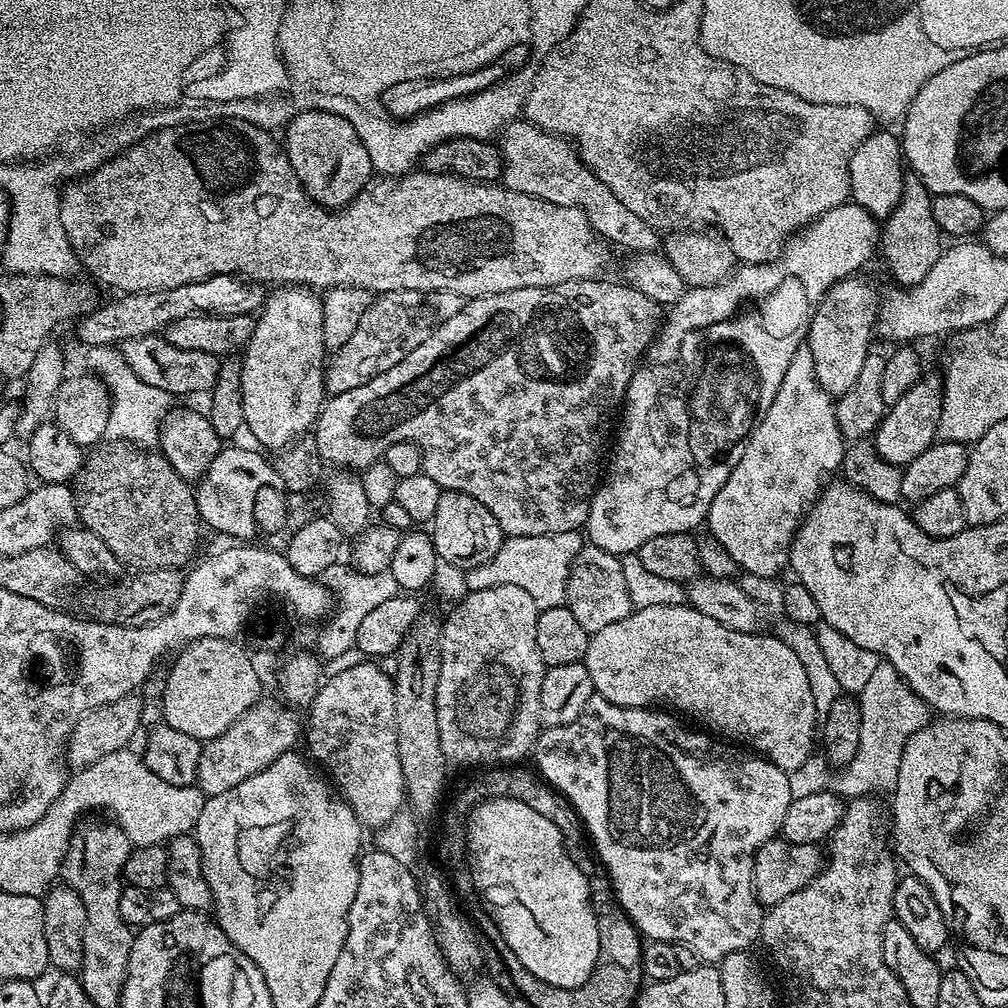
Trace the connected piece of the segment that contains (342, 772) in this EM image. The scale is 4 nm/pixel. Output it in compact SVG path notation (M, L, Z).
M361 662L350 666L346 670L342 670L338 674L328 676L327 679L321 683L320 689L316 691L316 697L312 699L310 707L307 709L306 715L306 744L308 740L308 752L307 755L311 757L313 761L321 760L326 767L332 771L331 779L340 786L339 791L341 797L347 801L347 803L354 810L357 819L363 827L372 827L372 830L378 830L388 824L389 821L396 816L396 813L403 807L404 804L404 779L402 778L402 762L398 762L398 734L396 733L396 723L394 722L394 690L396 689L395 679L391 675L388 676L379 668L379 663L376 662Z

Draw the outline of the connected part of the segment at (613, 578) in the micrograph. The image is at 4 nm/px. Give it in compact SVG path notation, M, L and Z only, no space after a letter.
M585 543L572 560L568 571L568 595L566 606L582 622L582 630L588 633L603 630L613 622L622 622L634 610L630 590L626 590L626 577L622 574L622 559L598 546Z

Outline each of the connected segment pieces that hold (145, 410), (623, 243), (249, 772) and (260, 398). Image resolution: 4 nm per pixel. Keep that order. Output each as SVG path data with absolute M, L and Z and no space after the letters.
M112 346L89 347L86 353L88 353L87 371L99 376L112 396L107 435L113 436L116 440L129 440L132 444L141 444L144 448L150 447L151 444L153 447L160 439L160 421L169 411L170 396L167 392L142 382L126 364L119 349Z
M522 118L517 120L507 126L506 136L500 141L501 157L505 163L501 171L503 187L542 198L556 206L582 210L601 239L612 241L628 252L659 249L659 233L615 197L614 192L581 162L569 141L550 135Z
M261 699L242 718L230 726L218 738L207 741L201 747L196 771L195 787L204 791L205 797L226 794L226 790L234 790L246 778L266 770L278 758L293 751L302 740L302 720L291 707L277 702L275 699Z
M303 286L277 287L267 293L255 322L240 364L244 423L261 449L283 450L315 425L326 403L321 297Z

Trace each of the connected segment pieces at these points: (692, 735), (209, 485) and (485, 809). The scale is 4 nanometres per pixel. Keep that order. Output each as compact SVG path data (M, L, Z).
M594 694L590 702L586 702L586 710L582 710L577 720L562 726L544 728L536 737L535 767L555 791L557 788L572 803L572 808L576 811L573 813L583 822L599 863L612 879L611 891L616 893L617 902L636 924L641 937L690 946L690 950L698 954L701 962L719 962L730 954L751 949L751 944L755 945L759 941L765 909L756 897L756 852L767 840L773 839L780 832L782 818L786 818L786 810L790 810L790 802L793 799L790 794L790 778L789 773L783 772L763 756L741 750L707 731L695 732L683 724L683 719L680 721L675 718L680 719L671 711L657 710L655 707L614 706L614 702Z
M221 447L220 452L214 458L214 462L208 465L203 476L200 477L195 485L195 496L197 510L201 521L208 524L216 532L221 532L224 536L233 536L233 541L248 542L253 539L252 535L257 535L254 518L254 504L258 490L262 487L276 486L280 484L279 474L275 467L267 460L263 451L252 448L228 448Z
M509 796L481 799L468 818L467 862L472 868L475 895L484 899L482 907L487 919L496 923L501 940L518 954L519 967L550 986L581 988L598 962L600 949L598 918L592 905L594 888L588 885L589 877L574 866L556 820Z

